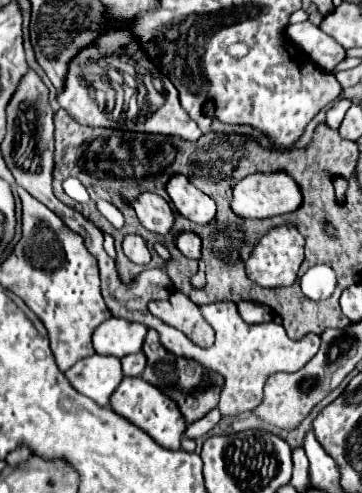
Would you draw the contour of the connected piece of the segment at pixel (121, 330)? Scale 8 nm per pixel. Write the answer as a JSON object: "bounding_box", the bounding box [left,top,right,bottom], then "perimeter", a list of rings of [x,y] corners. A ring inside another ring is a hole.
{"bounding_box":[92,317,148,357],"perimeter":[[[110,317],[108,321],[96,327],[92,343],[98,355],[124,357],[130,353],[140,353],[146,331],[148,329],[140,323],[130,323],[126,319]]]}

